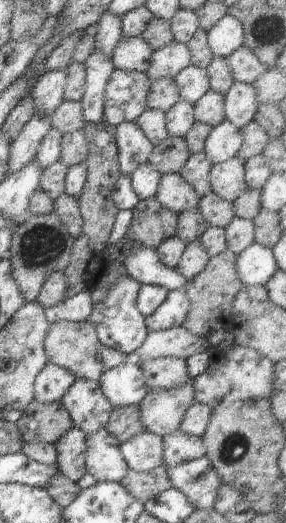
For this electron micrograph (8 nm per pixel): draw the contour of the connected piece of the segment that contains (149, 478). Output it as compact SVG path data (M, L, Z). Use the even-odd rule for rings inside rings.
M165 465L152 472L141 473L129 469L128 474L119 482L135 499L145 503L171 487Z

